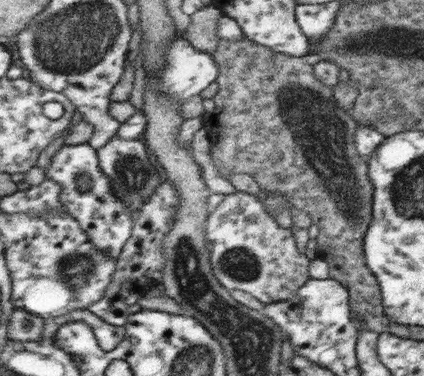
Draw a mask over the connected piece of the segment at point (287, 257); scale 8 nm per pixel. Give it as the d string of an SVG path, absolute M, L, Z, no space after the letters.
M238 191L227 195L225 200L212 210L209 220L209 247L212 250L213 267L218 279L231 291L242 290L254 295L266 305L292 299L298 290L310 282L314 276L311 268L313 261L304 255L298 247L298 239L294 229L282 227L276 219L268 217L270 211L266 209L263 201L254 195Z

